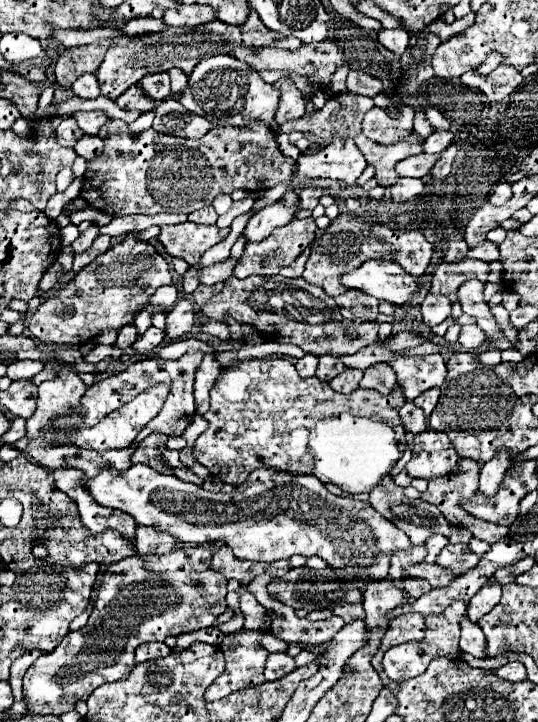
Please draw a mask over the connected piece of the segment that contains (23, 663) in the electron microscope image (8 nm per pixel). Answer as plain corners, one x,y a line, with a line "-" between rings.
31,650
31,652
25,652
23,656
19,656
19,658
11,664
9,684
11,684
11,688
13,688
15,700
23,700
23,694
21,694
21,678
23,678
23,674
27,672
27,668
29,668
39,656
43,656
43,654
45,654
45,652
41,652
41,650

